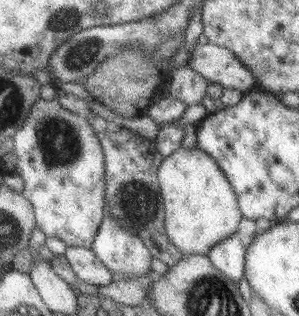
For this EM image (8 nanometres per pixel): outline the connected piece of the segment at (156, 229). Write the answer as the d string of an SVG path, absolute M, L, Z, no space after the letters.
M90 116L87 120L100 140L104 154L107 213L130 233L137 235L156 259L168 266L176 265L183 255L166 235L165 205L157 176L165 158L157 151L155 141L104 117Z

